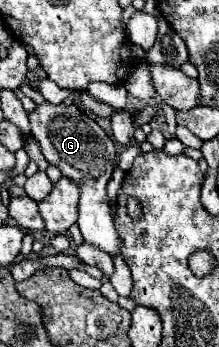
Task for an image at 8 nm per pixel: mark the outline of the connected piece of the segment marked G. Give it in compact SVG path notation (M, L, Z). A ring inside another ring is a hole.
M42 103L28 117L32 125L32 137L38 141L44 159L50 165L58 167L64 177L68 177L80 187L78 227L84 235L84 241L100 247L110 255L120 253L120 237L114 229L110 201L106 195L106 183L118 165L118 155L112 139L94 119L90 119L76 105Z

